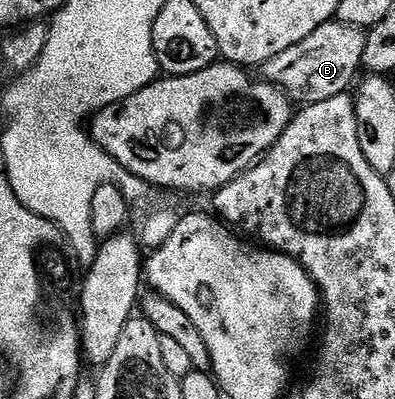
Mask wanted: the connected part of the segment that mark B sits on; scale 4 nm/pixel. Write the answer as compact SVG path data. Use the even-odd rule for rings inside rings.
M340 22L324 24L315 34L307 34L303 42L295 42L283 54L275 54L275 58L260 65L260 75L268 84L282 88L298 105L327 102L327 98L346 95L354 87L357 72L362 71L365 38L366 33L355 26Z

